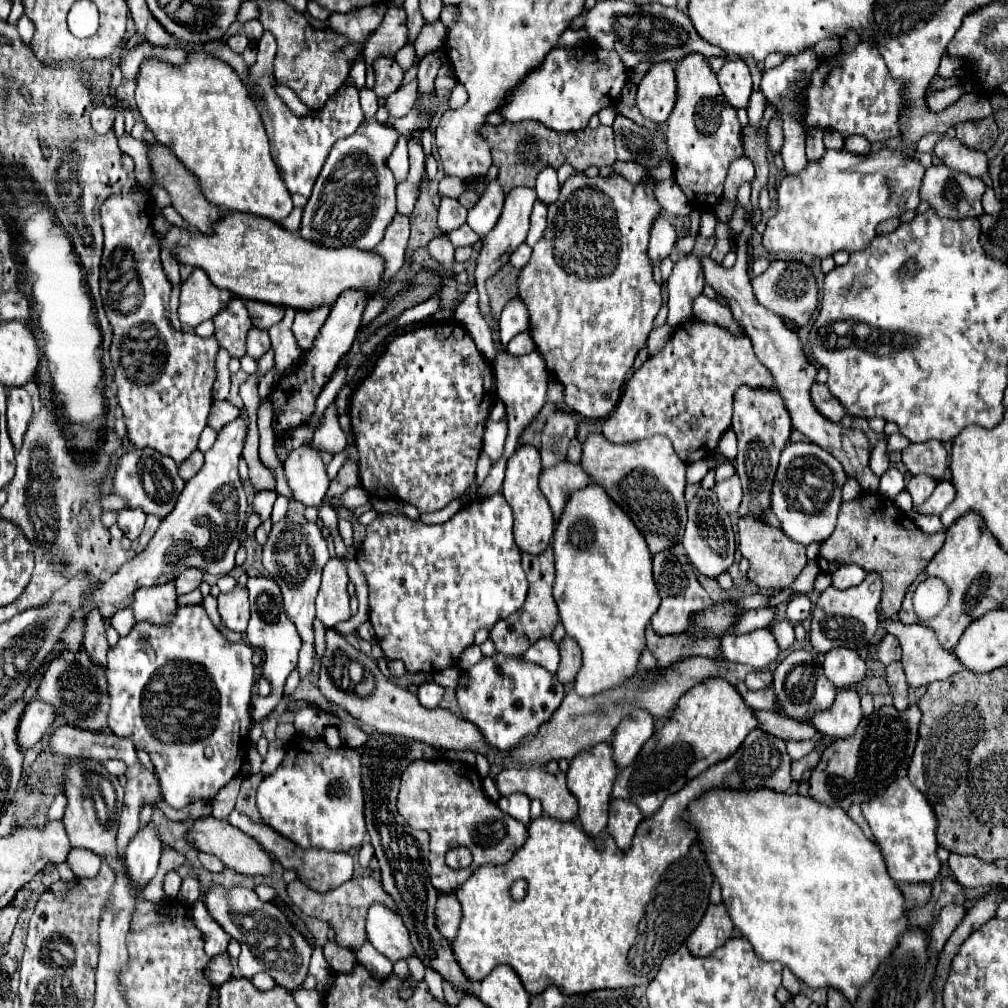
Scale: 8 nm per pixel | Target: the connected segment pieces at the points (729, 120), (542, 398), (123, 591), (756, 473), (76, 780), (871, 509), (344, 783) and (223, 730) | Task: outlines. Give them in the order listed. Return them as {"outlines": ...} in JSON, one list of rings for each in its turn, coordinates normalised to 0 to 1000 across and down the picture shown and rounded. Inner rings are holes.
{"outlines":[[[[696,54],[677,58],[671,67],[671,79],[673,99],[661,121],[663,147],[669,157],[669,179],[681,192],[683,200],[688,206],[698,208],[714,200],[724,161],[738,155],[736,125],[730,117],[730,107],[718,99],[716,89],[712,89],[710,73],[704,69]]],[[[502,347],[494,349],[488,359],[488,365],[490,365],[490,379],[492,379],[494,397],[500,399],[502,409],[504,409],[504,433],[502,433],[498,454],[488,460],[486,470],[482,472],[478,482],[474,484],[476,492],[486,492],[486,490],[492,490],[498,486],[502,458],[510,450],[516,431],[530,419],[530,415],[538,407],[538,403],[542,399],[542,385],[544,385],[544,367],[542,367],[540,355],[532,347],[526,351],[520,351],[520,353],[506,353],[506,351],[502,351]]],[[[236,413],[232,419],[224,421],[216,429],[212,442],[204,448],[204,458],[200,466],[185,478],[175,498],[175,504],[161,516],[159,524],[155,526],[145,546],[135,550],[129,558],[121,560],[119,565],[111,569],[107,575],[99,577],[97,583],[85,595],[85,599],[79,601],[75,607],[71,607],[69,619],[65,621],[63,629],[60,631],[56,643],[48,653],[62,647],[81,645],[85,611],[93,603],[99,607],[101,615],[109,619],[111,611],[117,605],[129,603],[131,589],[137,583],[157,581],[157,579],[175,575],[179,567],[185,563],[198,563],[214,571],[226,569],[232,563],[232,550],[238,544],[238,530],[242,528],[244,508],[246,508],[244,490],[236,474],[236,456],[240,452],[242,437],[244,437],[244,419],[240,419],[240,413]]],[[[736,383],[728,393],[728,419],[726,425],[732,433],[732,454],[730,454],[730,470],[736,478],[736,498],[732,512],[748,512],[752,516],[760,516],[760,508],[764,506],[764,490],[766,478],[770,472],[774,448],[784,437],[784,411],[774,399],[774,391],[768,387],[746,387]]],[[[93,754],[71,756],[65,762],[63,784],[67,792],[63,819],[69,837],[75,841],[87,841],[93,847],[97,847],[101,853],[111,855],[111,851],[115,851],[115,823],[117,823],[117,813],[121,808],[121,792],[123,792],[123,782],[119,780],[117,772],[109,770],[99,756]]],[[[855,488],[849,496],[835,498],[831,522],[827,530],[813,542],[812,562],[815,567],[825,569],[837,560],[851,560],[859,567],[869,567],[875,573],[875,609],[887,613],[893,607],[901,581],[919,563],[923,554],[935,544],[937,530],[917,530],[903,514],[899,514],[886,498],[886,511],[880,509],[878,495],[871,489]]],[[[296,732],[282,756],[256,780],[254,800],[260,815],[302,841],[347,845],[363,827],[361,792],[357,778],[357,748],[349,742],[325,742],[321,734]]],[[[179,601],[177,607],[171,611],[169,619],[165,619],[165,621],[151,621],[147,617],[137,617],[127,631],[119,633],[117,639],[107,645],[107,665],[105,665],[107,690],[109,690],[107,720],[115,730],[131,732],[135,740],[139,740],[139,742],[143,742],[147,746],[147,750],[149,750],[149,754],[153,758],[153,764],[155,764],[155,768],[159,772],[161,792],[171,802],[183,802],[183,800],[187,800],[187,798],[190,798],[194,794],[208,796],[216,788],[218,782],[222,782],[232,770],[236,770],[238,760],[240,760],[242,750],[244,750],[244,744],[246,744],[246,726],[248,726],[248,718],[250,718],[250,712],[248,712],[248,685],[252,681],[252,661],[250,661],[248,653],[250,653],[250,643],[244,641],[244,639],[226,637],[212,623],[212,619],[208,617],[208,613],[206,613],[206,609],[204,609],[204,605],[200,601]],[[141,637],[145,637],[153,645],[151,653],[145,649],[145,643],[143,643]]]]}

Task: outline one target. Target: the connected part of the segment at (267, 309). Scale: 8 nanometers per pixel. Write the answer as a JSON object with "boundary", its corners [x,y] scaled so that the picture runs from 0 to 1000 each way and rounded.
{"boundary":[[[244,298],[244,306],[250,313],[250,321],[254,325],[260,325],[260,327],[266,327],[272,321],[276,321],[282,315],[282,310],[284,310],[282,304],[272,304],[272,302],[254,300],[254,298]]]}

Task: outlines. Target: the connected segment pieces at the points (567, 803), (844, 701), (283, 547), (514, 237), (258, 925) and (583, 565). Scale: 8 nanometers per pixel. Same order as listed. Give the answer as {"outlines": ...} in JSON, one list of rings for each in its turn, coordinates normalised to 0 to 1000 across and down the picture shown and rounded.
{"outlines":[[[[534,760],[524,762],[498,762],[490,772],[496,788],[518,786],[524,792],[534,792],[542,808],[556,813],[569,813],[573,810],[573,796],[562,782],[562,770],[558,766],[546,768]]],[[[835,683],[831,685],[825,702],[817,704],[817,708],[808,708],[802,716],[817,730],[841,732],[847,728],[853,714],[855,706],[851,688],[843,683]]],[[[286,508],[278,518],[274,518],[266,530],[264,540],[260,542],[260,560],[264,567],[274,575],[274,579],[280,585],[282,591],[282,605],[286,613],[294,619],[298,631],[300,631],[300,643],[298,643],[298,673],[306,671],[312,661],[312,593],[317,583],[317,571],[319,563],[325,556],[325,544],[323,536],[319,532],[319,526],[302,514],[302,510],[296,508]]],[[[510,187],[506,192],[502,192],[498,212],[496,212],[490,228],[484,232],[484,236],[478,238],[478,248],[474,252],[474,260],[472,260],[472,286],[474,286],[474,290],[476,290],[476,276],[482,278],[482,276],[490,274],[500,262],[504,262],[506,250],[510,250],[522,238],[524,218],[526,218],[526,210],[528,210],[530,200],[532,200],[530,187]]],[[[210,877],[204,883],[202,899],[212,915],[216,915],[232,933],[238,935],[240,946],[236,950],[238,964],[242,970],[250,970],[254,964],[264,964],[272,970],[274,978],[280,978],[284,982],[300,980],[304,968],[306,968],[306,956],[310,948],[308,937],[302,933],[300,927],[292,923],[292,919],[284,913],[284,909],[272,899],[260,895],[252,883],[246,881],[220,881],[216,877]]],[[[585,478],[579,486],[567,490],[567,494],[563,494],[563,502],[560,502],[560,510],[550,526],[550,552],[550,595],[562,627],[573,635],[577,645],[577,663],[571,671],[569,685],[581,692],[595,688],[597,685],[611,683],[619,677],[619,673],[627,673],[633,665],[633,653],[641,641],[639,625],[655,601],[655,589],[647,573],[647,550],[639,538],[639,532],[603,494],[601,486],[593,478]]]]}

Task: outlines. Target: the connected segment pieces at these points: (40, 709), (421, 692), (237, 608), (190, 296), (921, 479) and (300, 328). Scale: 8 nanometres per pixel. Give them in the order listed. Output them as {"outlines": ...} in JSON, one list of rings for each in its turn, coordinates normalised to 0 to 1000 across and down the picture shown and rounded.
{"outlines":[[[[34,692],[20,712],[20,722],[18,722],[20,740],[24,740],[24,744],[32,742],[52,722],[56,712],[60,712],[56,700]]],[[[423,677],[423,679],[417,679],[415,681],[415,696],[421,698],[423,702],[433,702],[435,696],[438,694],[438,688],[440,688],[440,683],[435,681],[433,677]]],[[[234,581],[226,589],[216,591],[216,607],[220,611],[220,617],[230,627],[244,627],[248,603],[246,603],[246,585],[240,581]]],[[[192,268],[187,280],[181,282],[179,290],[179,319],[194,325],[202,317],[210,317],[226,300],[230,298],[230,290],[214,286],[202,268]]],[[[919,470],[915,472],[905,472],[905,476],[901,478],[901,490],[905,492],[905,500],[907,502],[913,502],[927,486],[929,482],[929,476],[927,474],[919,474]]],[[[317,304],[317,306],[308,308],[308,310],[294,310],[292,321],[290,321],[290,327],[292,327],[290,331],[300,347],[306,347],[310,343],[313,331],[317,329],[319,321],[325,315],[325,310],[327,310],[325,304]]]]}

